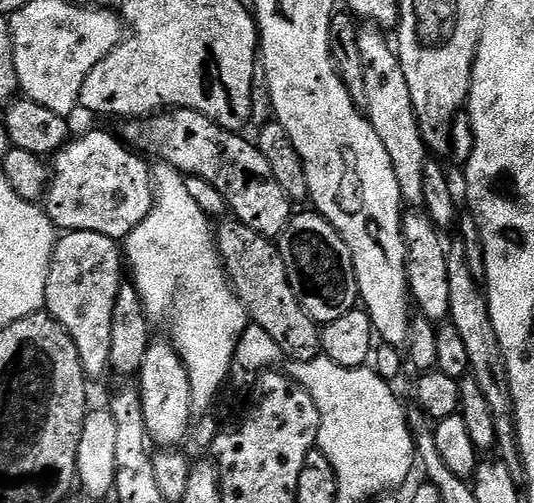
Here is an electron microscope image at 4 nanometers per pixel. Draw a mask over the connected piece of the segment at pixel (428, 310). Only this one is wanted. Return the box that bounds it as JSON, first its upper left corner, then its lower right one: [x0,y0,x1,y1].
[401,211,451,323]

